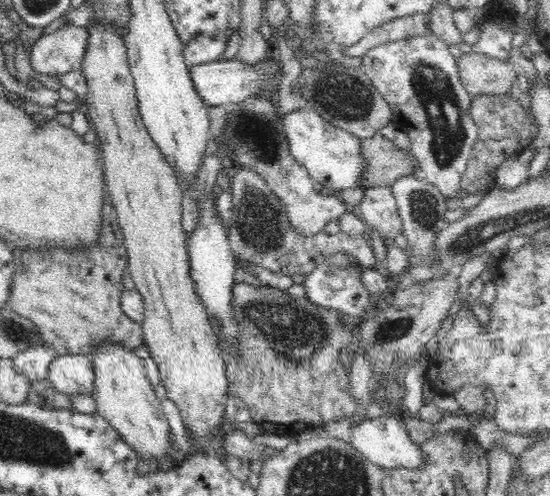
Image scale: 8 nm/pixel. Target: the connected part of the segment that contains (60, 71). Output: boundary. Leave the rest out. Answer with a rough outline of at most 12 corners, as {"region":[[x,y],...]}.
{"region":[[74,23],[30,50],[42,76],[82,68],[90,33]]}

